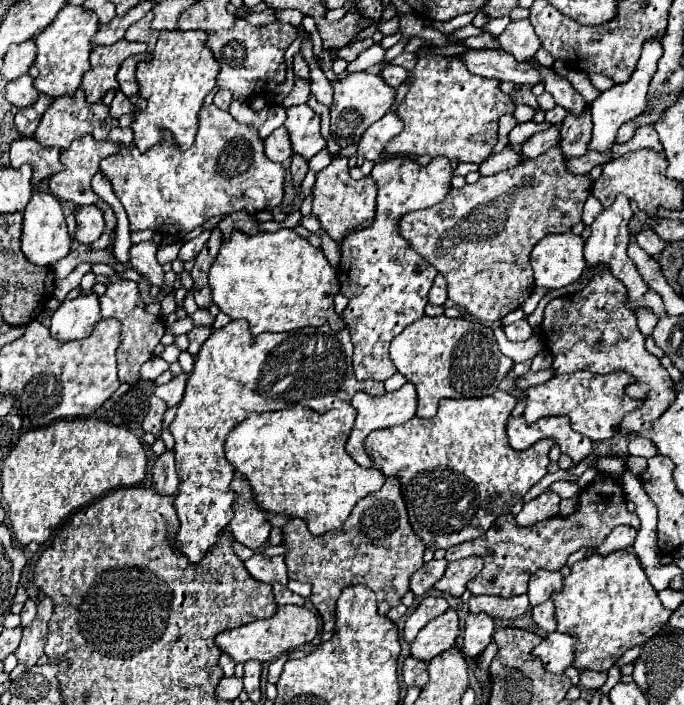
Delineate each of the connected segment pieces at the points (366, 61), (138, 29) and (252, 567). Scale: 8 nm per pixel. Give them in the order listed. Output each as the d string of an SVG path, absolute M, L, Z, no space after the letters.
M374 44L372 48L368 48L366 52L362 52L356 62L351 62L346 68L346 74L354 74L354 72L362 72L362 70L368 70L370 66L376 66L380 62L384 62L384 54L386 50L380 46L380 44Z
M148 12L142 20L134 22L134 24L126 30L126 36L124 36L124 38L126 38L126 40L136 40L136 42L146 42L146 44L150 44L148 52L152 52L152 48L156 46L156 40L158 40L158 30L152 30L152 28L150 28L152 18L154 18L154 14Z
M254 554L252 558L248 558L244 562L246 570L250 572L250 576L254 576L256 580L260 582L280 582L280 584L286 584L288 582L288 568L286 568L286 562L284 562L284 556L274 556L274 558L268 558L264 554Z

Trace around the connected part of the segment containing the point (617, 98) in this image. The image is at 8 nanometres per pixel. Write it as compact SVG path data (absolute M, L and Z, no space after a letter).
M646 40L644 48L642 48L642 56L638 60L638 68L636 72L632 74L632 78L624 84L616 84L612 86L610 90L604 90L598 94L598 98L590 104L590 112L592 112L592 122L594 122L594 130L592 130L592 140L590 140L590 146L588 150L590 152L608 152L616 140L616 132L618 128L638 116L644 108L646 108L646 92L648 92L648 84L650 84L650 78L652 74L656 72L656 62L658 58L662 56L662 44L660 40Z

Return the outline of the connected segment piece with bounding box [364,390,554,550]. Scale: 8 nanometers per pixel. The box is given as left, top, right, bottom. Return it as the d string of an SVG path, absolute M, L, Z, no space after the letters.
M498 390L486 398L446 398L440 400L438 414L434 418L414 416L402 426L390 426L370 432L364 448L372 458L374 468L382 470L386 478L400 482L402 498L410 514L410 526L426 548L450 548L468 540L480 538L498 516L510 514L512 506L524 498L524 494L546 476L548 452L554 440L540 440L528 450L514 450L508 444L506 422L516 404L516 398Z

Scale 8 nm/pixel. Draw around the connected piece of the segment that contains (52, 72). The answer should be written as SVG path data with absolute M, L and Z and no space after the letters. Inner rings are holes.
M64 6L54 24L50 24L46 30L42 30L34 42L38 46L36 66L40 70L38 78L34 80L34 88L38 92L44 92L52 98L74 94L82 82L82 76L90 70L90 52L92 52L92 38L96 36L100 24L94 12L86 10L84 6Z

